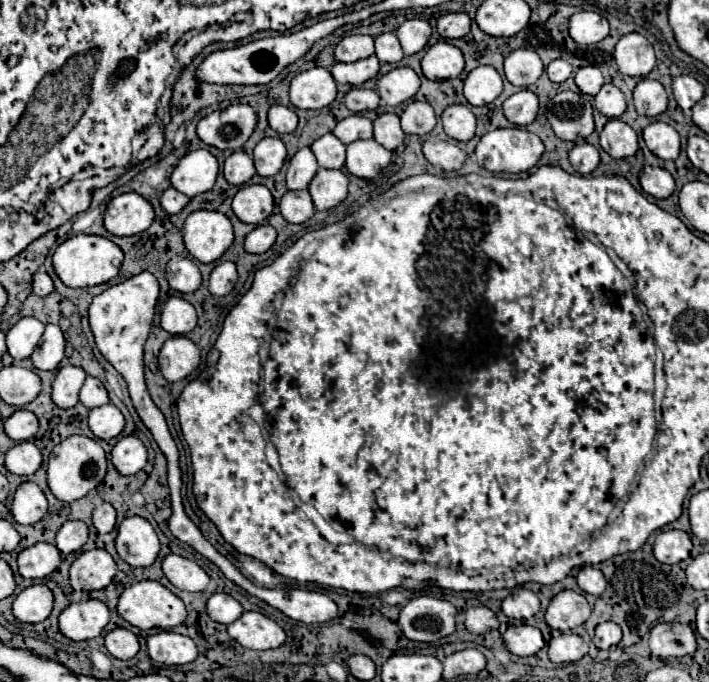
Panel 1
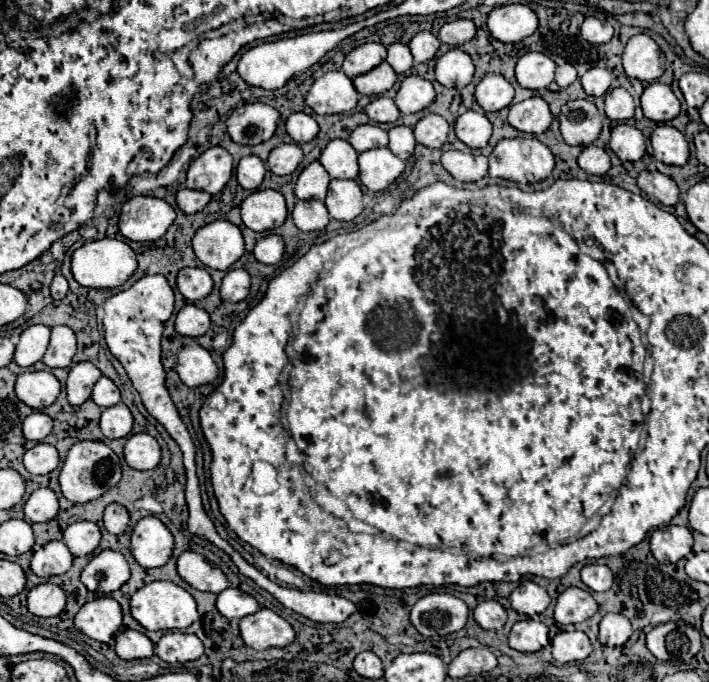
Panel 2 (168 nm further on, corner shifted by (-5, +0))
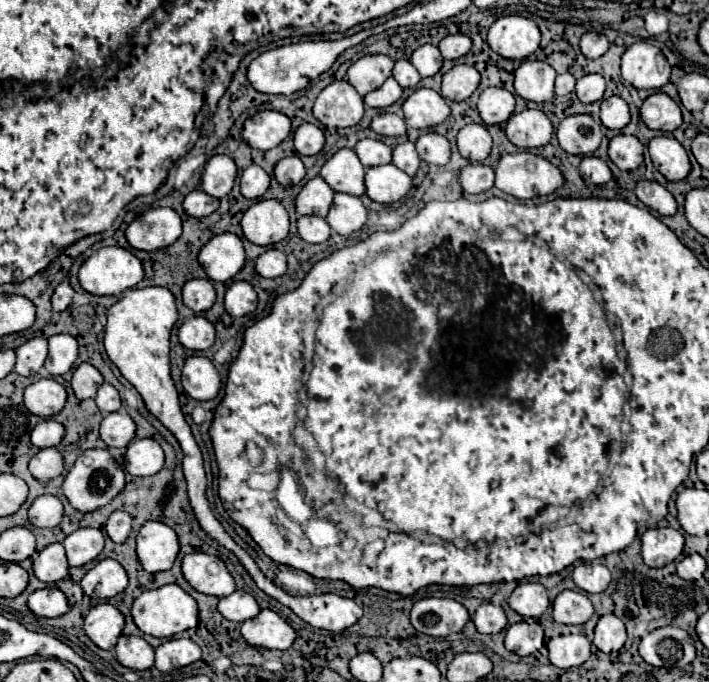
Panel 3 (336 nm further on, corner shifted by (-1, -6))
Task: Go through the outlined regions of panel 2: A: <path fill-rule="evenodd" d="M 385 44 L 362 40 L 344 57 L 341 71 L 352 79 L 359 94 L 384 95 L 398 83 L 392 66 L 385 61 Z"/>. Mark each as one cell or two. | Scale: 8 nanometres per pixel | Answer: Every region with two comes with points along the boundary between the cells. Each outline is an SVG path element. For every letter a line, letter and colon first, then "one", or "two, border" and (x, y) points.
A: two, border (384, 61), (365, 74), (355, 75), (351, 78)

